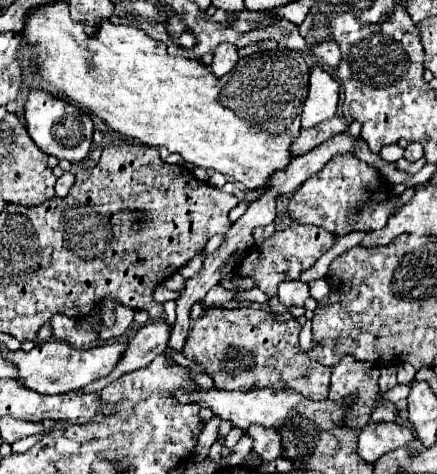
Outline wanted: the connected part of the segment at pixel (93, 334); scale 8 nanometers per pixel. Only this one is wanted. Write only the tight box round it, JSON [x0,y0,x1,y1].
[49,315,101,347]

